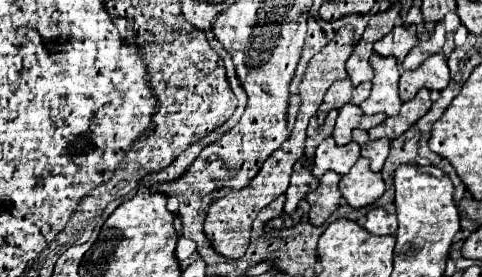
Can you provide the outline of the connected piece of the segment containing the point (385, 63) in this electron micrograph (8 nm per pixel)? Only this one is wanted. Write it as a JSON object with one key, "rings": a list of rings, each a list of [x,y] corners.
{"rings":[[[372,54],[370,64],[374,68],[374,78],[372,78],[372,90],[370,96],[360,104],[364,114],[386,114],[386,116],[396,116],[400,112],[402,100],[398,96],[398,78],[400,78],[400,68],[394,58]]]}

